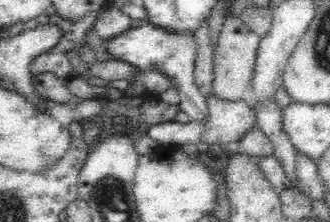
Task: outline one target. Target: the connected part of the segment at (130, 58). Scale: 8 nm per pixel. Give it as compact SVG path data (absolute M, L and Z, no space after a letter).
M144 22L142 26L131 27L123 34L109 39L101 40L109 59L123 60L139 70L154 71L163 75L170 83L169 88L177 90L180 110L187 114L191 121L203 122L208 119L208 104L194 79L196 45L193 33L173 33Z

